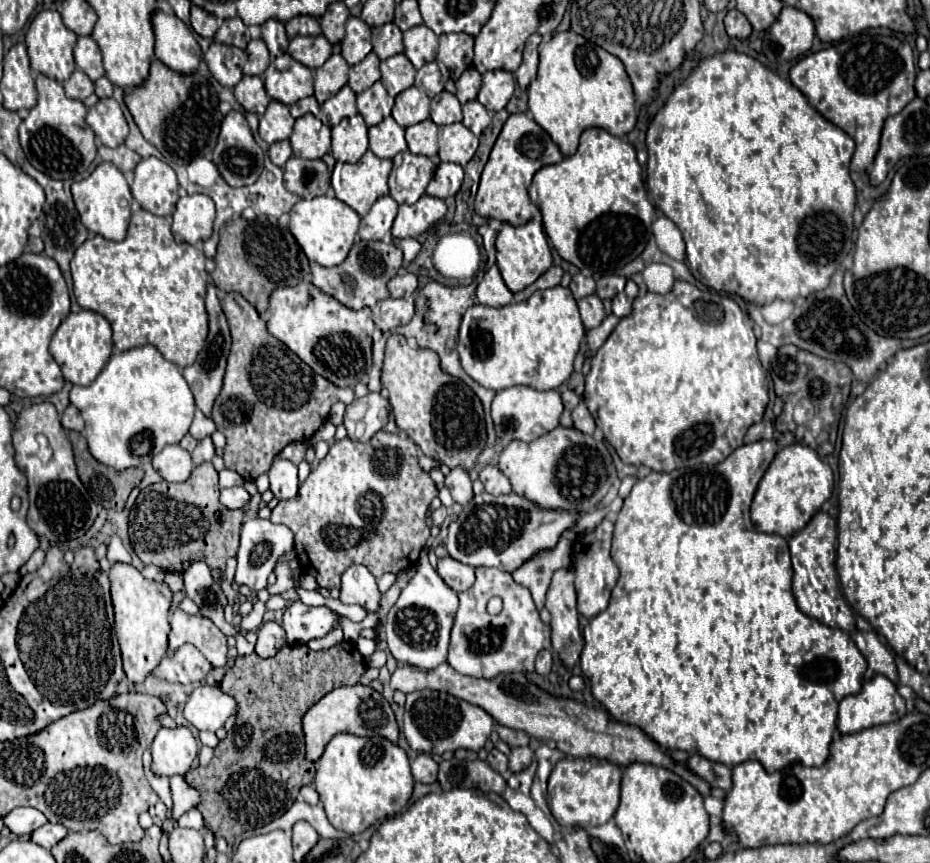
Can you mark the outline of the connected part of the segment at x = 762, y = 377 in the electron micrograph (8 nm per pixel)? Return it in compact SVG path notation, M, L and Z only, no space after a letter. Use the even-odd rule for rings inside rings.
M676 281L668 295L646 293L636 297L632 315L620 319L608 341L592 357L584 401L590 405L606 441L624 463L670 473L678 467L724 461L730 455L730 429L734 451L744 443L748 427L762 419L769 395L766 371L756 353L754 331L750 325L746 327L744 311L736 301L716 291L702 291L692 283Z

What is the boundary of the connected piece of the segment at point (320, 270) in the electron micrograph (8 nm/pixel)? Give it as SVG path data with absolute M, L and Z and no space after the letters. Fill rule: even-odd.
M356 241L346 261L336 267L322 267L318 263L310 263L312 283L320 291L324 291L326 295L332 295L334 299L338 299L342 305L350 309L370 307L382 299L388 299L390 293L386 289L386 283L398 273L400 267L402 267L400 249L384 241Z

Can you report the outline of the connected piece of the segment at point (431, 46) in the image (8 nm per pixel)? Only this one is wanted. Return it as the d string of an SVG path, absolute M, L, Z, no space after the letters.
M426 25L412 27L404 31L404 55L412 61L414 69L420 69L424 63L434 61L438 53L438 37Z

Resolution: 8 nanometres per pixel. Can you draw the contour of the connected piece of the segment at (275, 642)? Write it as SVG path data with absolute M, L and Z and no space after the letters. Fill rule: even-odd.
M264 623L258 629L258 641L256 641L256 653L260 657L274 657L280 647L288 645L284 637L284 629L280 623Z

